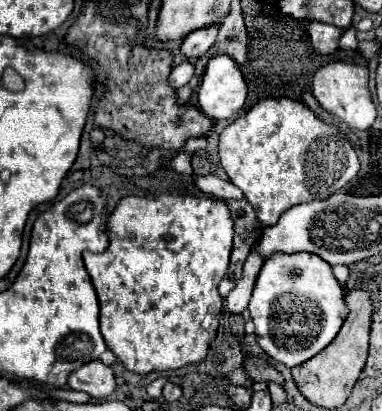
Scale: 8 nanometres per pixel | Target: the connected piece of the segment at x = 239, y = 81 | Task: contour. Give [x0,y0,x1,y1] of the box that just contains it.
[198,55,246,121]

